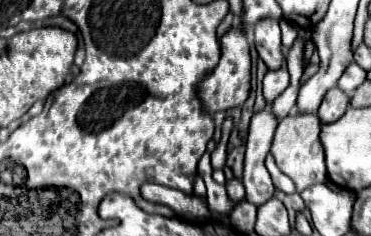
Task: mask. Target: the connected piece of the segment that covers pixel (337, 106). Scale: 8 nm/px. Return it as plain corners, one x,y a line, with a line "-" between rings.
335,87
333,91
329,91
329,95
325,95
317,115
321,123
333,123
345,115
347,107
349,107
349,95
345,95
341,89

